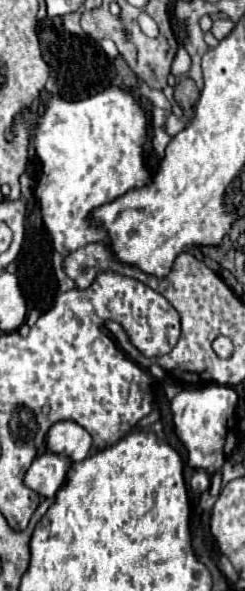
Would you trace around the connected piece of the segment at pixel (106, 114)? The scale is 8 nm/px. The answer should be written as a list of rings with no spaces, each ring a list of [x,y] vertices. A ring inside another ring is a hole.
[[[113,85],[79,101],[67,101],[61,95],[55,95],[47,101],[43,113],[35,113],[31,107],[23,107],[23,119],[29,133],[29,147],[41,161],[41,177],[37,181],[35,195],[39,199],[41,219],[51,235],[53,247],[61,255],[69,255],[71,251],[77,251],[89,243],[103,241],[107,237],[107,231],[89,221],[91,211],[119,199],[131,189],[151,185],[151,173],[147,171],[143,161],[143,145],[147,143],[149,127],[149,117],[145,109],[131,95],[131,91]]]

